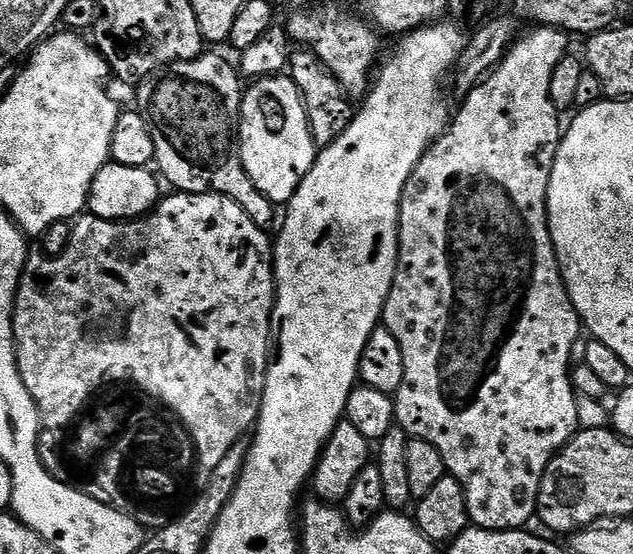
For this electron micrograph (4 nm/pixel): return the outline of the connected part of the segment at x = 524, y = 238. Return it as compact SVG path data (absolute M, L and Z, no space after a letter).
M551 26L533 28L530 34L523 34L510 45L505 57L472 90L464 95L465 103L458 110L456 107L448 130L430 145L429 149L425 151L425 155L419 160L419 164L415 164L415 168L411 172L411 176L401 193L399 224L397 225L397 267L395 268L393 283L391 284L391 292L387 296L385 307L381 313L381 322L389 329L391 336L395 336L395 340L399 340L399 348L403 351L403 384L398 388L393 403L397 413L396 425L400 426L410 438L422 438L427 440L427 444L435 444L435 448L439 448L448 477L459 480L459 484L463 488L465 499L467 500L467 512L469 513L470 523L478 530L519 530L528 527L530 525L528 522L534 521L537 513L537 497L539 496L539 488L541 487L541 481L545 475L547 464L555 454L559 453L569 443L579 429L577 425L578 395L575 393L571 381L571 363L573 362L573 349L582 337L583 327L581 325L581 317L577 315L576 308L571 304L571 296L567 292L565 281L561 278L561 266L557 262L557 253L553 247L551 232L549 231L549 205L547 204L551 168L555 164L555 156L557 155L557 149L561 143L563 133L562 115L557 111L555 104L551 100L551 75L555 72L555 64L559 64L559 60L563 60L570 53L569 41L571 41L571 38L566 31L555 30Z

